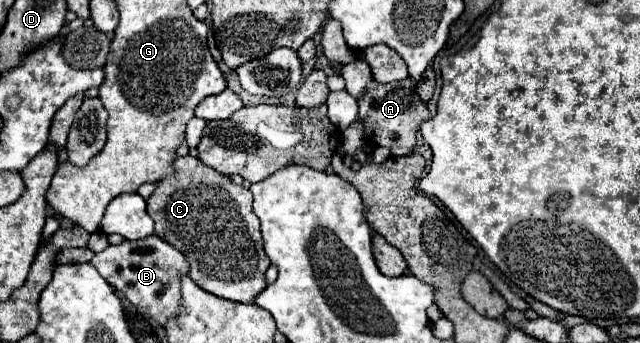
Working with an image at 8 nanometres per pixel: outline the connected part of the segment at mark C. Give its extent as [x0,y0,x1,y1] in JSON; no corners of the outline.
[148,155,270,303]

